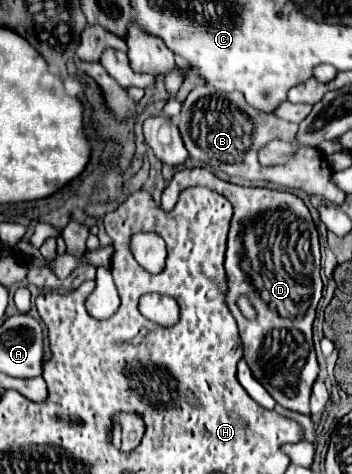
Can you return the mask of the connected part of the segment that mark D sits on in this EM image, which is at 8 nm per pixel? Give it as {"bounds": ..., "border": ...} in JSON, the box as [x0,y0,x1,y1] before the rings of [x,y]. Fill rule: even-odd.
{"bounds":[162,169,322,415],"border":[[[184,169],[178,171],[174,175],[174,179],[170,181],[170,185],[164,189],[162,193],[162,209],[164,211],[172,211],[178,195],[182,193],[182,189],[188,189],[192,185],[200,185],[200,187],[208,187],[212,191],[218,191],[220,195],[224,195],[232,207],[234,207],[234,215],[230,219],[230,233],[228,233],[228,249],[226,249],[226,275],[228,275],[228,295],[226,295],[226,303],[234,315],[234,319],[238,321],[240,327],[240,337],[242,337],[242,345],[244,345],[244,361],[248,363],[252,375],[264,385],[264,389],[274,397],[276,403],[280,403],[286,409],[292,411],[304,411],[304,415],[310,415],[310,407],[308,407],[308,399],[310,399],[310,391],[312,391],[312,383],[318,377],[318,361],[316,361],[316,351],[314,351],[314,343],[312,343],[312,323],[316,317],[316,307],[318,301],[322,297],[322,279],[320,279],[320,245],[318,245],[318,231],[316,225],[310,217],[310,211],[306,209],[306,205],[302,203],[302,199],[298,199],[292,193],[286,191],[272,191],[272,189],[260,189],[260,187],[240,187],[240,185],[232,185],[226,183],[218,177],[214,177],[208,169]],[[266,211],[280,211],[280,215],[288,213],[292,217],[292,221],[296,219],[296,227],[298,227],[298,219],[302,217],[302,231],[298,231],[300,235],[294,237],[294,225],[288,225],[288,235],[294,239],[294,247],[292,247],[292,261],[288,259],[286,249],[284,251],[284,259],[276,261],[268,259],[264,261],[264,269],[266,271],[258,271],[258,267],[250,267],[250,261],[246,261],[246,247],[244,247],[244,231],[246,231],[246,221],[252,221],[254,217],[262,217],[262,213]],[[246,295],[252,303],[252,307],[256,309],[256,319],[246,319],[242,315],[242,311],[238,309],[236,301],[238,297]]]}

